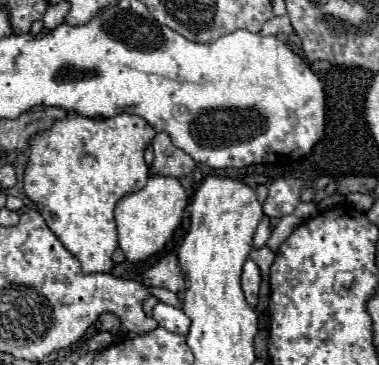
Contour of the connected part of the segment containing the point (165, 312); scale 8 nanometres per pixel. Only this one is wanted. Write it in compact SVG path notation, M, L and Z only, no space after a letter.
M170 306L170 308L154 308L154 310L152 310L152 318L154 318L162 328L166 328L166 330L170 330L170 332L174 332L174 334L182 334L182 336L188 334L190 318L188 318L182 310L178 310L178 308L174 308L174 306Z

